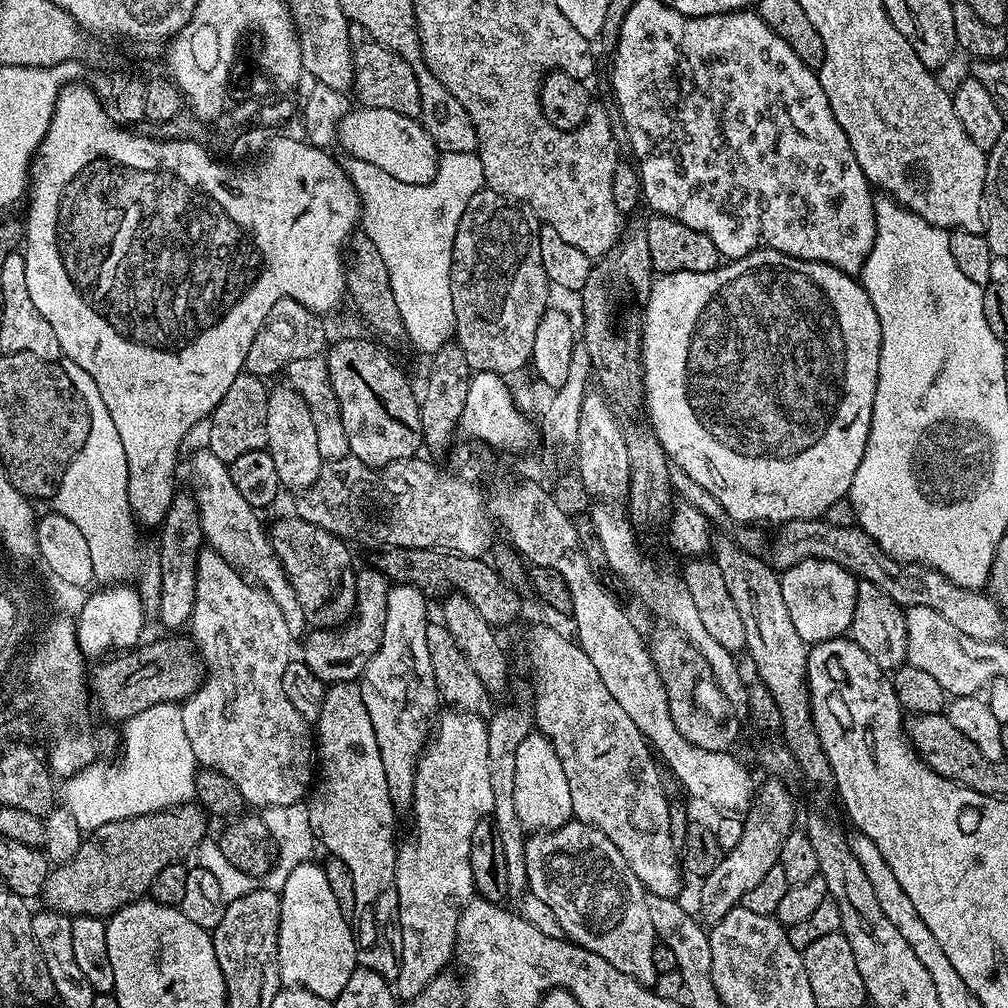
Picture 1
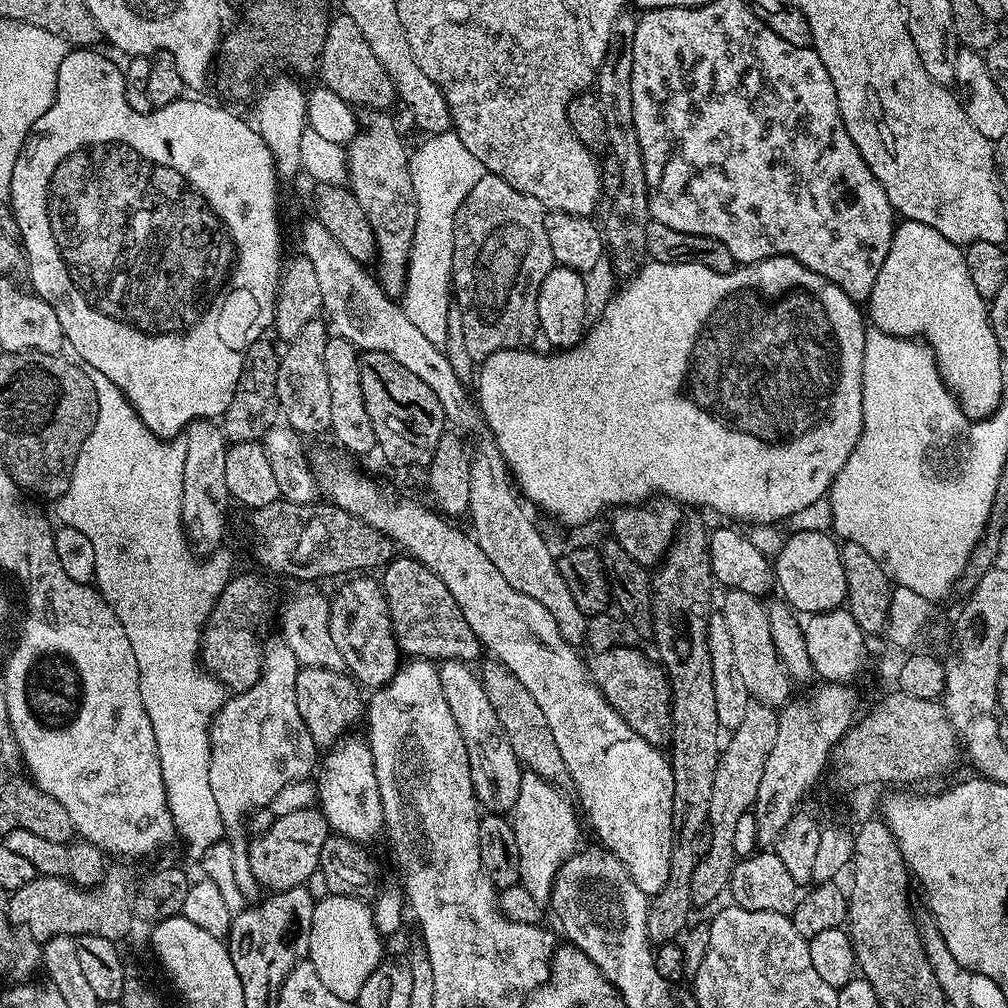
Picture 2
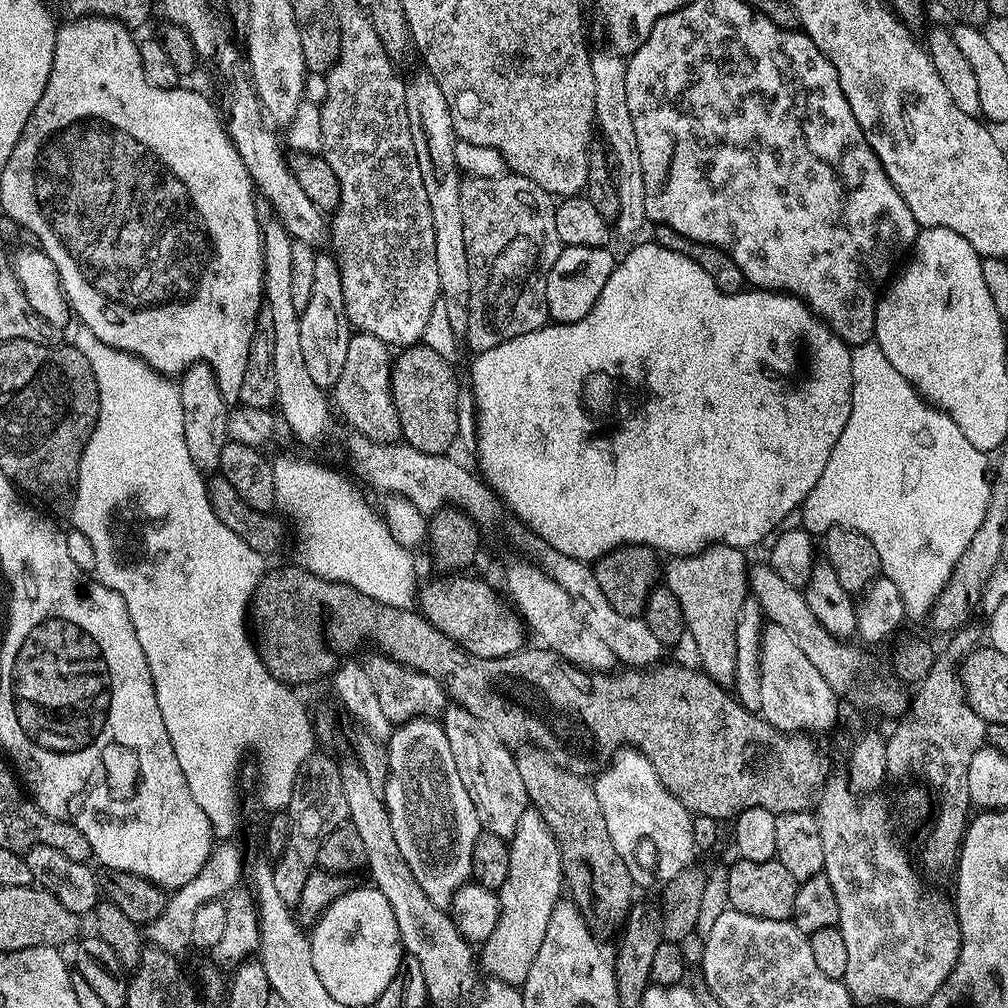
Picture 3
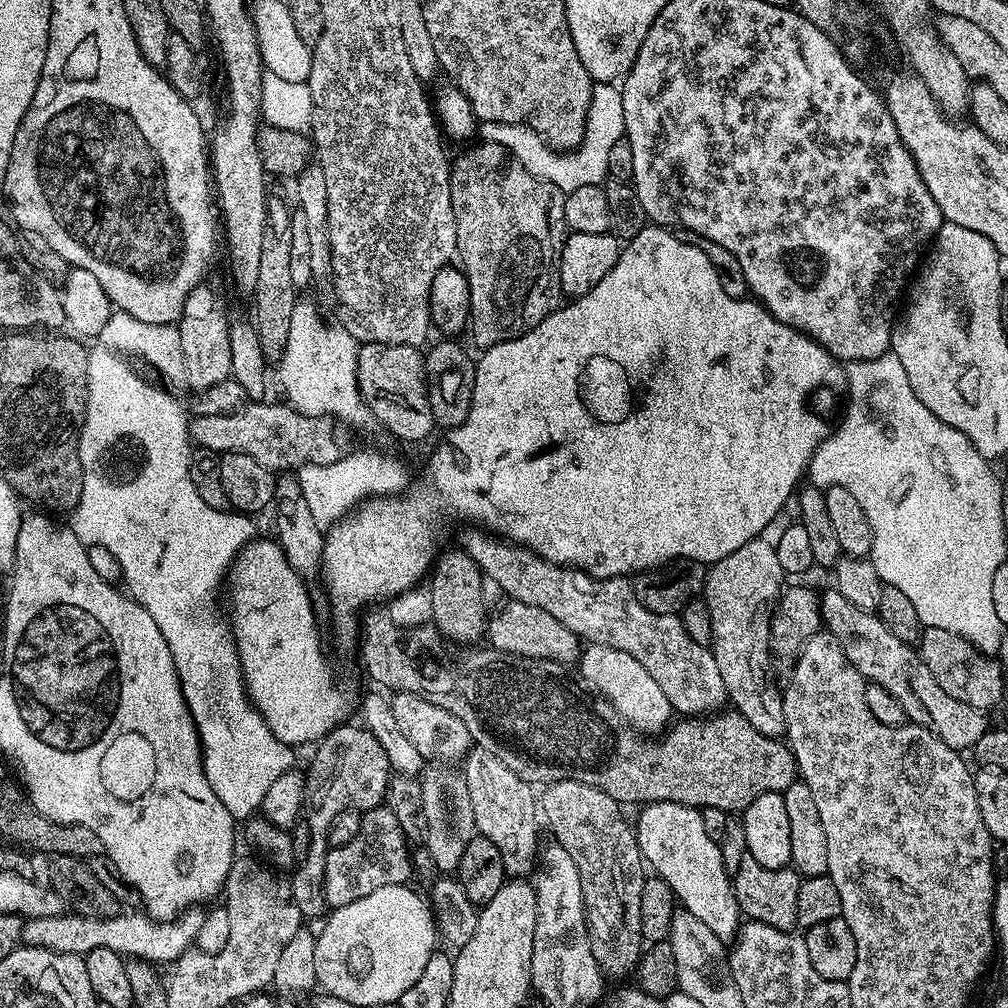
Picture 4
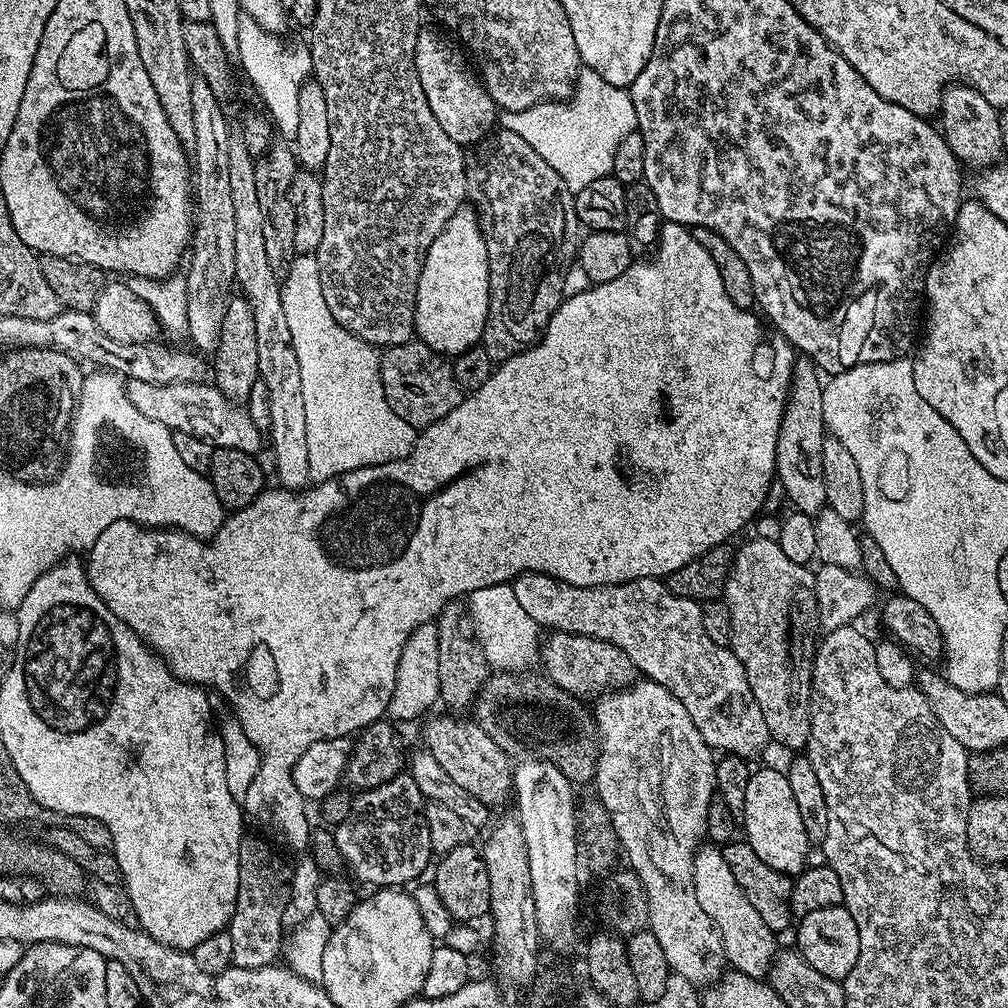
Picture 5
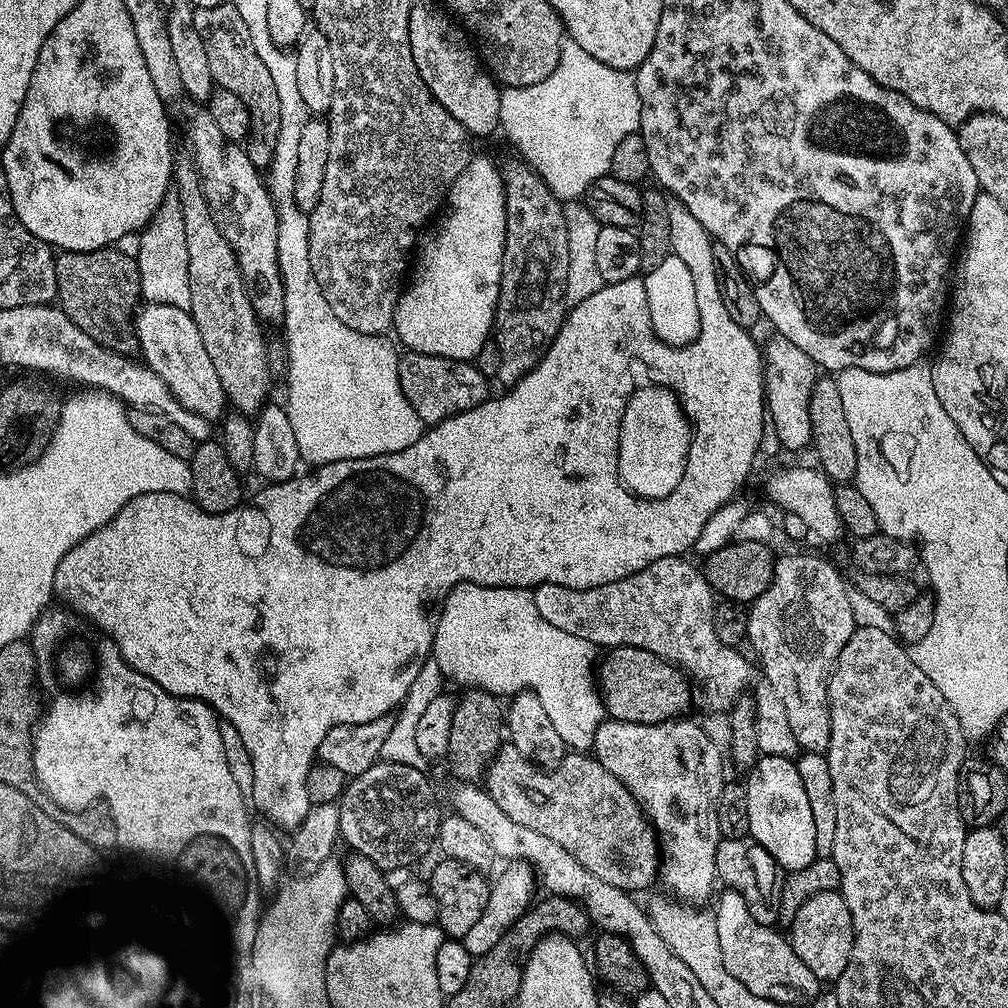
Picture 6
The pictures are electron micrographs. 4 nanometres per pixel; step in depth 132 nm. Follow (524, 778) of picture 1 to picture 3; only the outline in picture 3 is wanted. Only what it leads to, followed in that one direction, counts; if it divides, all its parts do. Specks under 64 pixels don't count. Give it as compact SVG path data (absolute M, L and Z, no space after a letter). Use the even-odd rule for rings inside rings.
M529 806L518 821L518 830L512 836L508 845L510 854L510 871L506 873L506 882L498 889L500 898L500 917L498 926L494 926L494 934L486 938L486 942L479 949L478 964L484 968L493 980L501 980L503 984L523 985L526 974L530 974L530 966L534 966L534 958L542 946L542 938L546 938L546 926L550 922L550 913L554 906L562 899L562 885L564 884L564 871L560 857L560 843L546 826L542 814Z

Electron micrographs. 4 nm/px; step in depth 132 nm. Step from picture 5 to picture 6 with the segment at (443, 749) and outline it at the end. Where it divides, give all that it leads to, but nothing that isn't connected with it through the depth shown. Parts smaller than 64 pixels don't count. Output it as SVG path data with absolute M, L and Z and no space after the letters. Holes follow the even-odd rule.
M504 742L501 743L500 748L489 763L486 773L487 780L486 790L490 794L490 798L494 798L494 802L498 802L498 806L502 806L502 811L509 815L510 818L514 818L514 822L519 822L522 826L530 826L530 830L538 830L538 834L546 834L546 838L551 838L554 842L558 842L564 850L570 850L570 854L574 854L574 858L578 858L578 862L582 862L592 874L602 878L602 882L610 882L610 886L618 886L623 892L633 894L640 894L643 888L650 887L655 880L657 883L658 873L662 868L662 852L658 847L657 833L650 827L641 805L634 799L629 788L621 780L614 778L614 774L610 774L606 770L606 766L602 766L602 762L596 760L595 755L569 751L561 758L559 764L545 770L541 765L533 764L531 760L525 758L512 743Z

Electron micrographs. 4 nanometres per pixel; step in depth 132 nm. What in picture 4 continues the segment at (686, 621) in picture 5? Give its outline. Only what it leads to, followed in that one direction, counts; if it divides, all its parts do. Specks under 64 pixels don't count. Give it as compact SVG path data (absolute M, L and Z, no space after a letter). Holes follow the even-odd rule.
M464 526L460 532L459 547L480 567L481 573L487 579L498 582L501 593L509 601L517 600L529 606L538 606L552 614L567 630L593 644L605 644L618 650L626 650L626 654L634 654L650 678L658 682L662 694L670 702L670 706L681 717L700 718L705 714L715 713L729 703L726 684L722 682L722 674L718 671L718 664L714 662L711 647L694 642L690 634L684 629L683 619L676 614L658 614L652 612L636 596L635 587L625 577L615 576L609 580L599 580L579 572L577 568L564 568L560 564L551 564L536 552L525 548L522 544L514 544L480 526Z

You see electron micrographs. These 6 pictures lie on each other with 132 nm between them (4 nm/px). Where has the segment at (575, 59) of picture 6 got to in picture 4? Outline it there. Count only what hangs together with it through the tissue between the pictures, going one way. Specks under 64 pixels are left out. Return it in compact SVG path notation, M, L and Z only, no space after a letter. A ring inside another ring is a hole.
M598 82L592 87L583 142L569 154L559 154L555 149L549 147L544 137L538 135L527 124L481 121L476 132L481 141L502 146L519 161L524 169L540 180L546 180L552 185L558 186L567 194L579 187L601 185L607 179L611 147L623 139L624 130L625 119L619 89L613 83L601 84Z

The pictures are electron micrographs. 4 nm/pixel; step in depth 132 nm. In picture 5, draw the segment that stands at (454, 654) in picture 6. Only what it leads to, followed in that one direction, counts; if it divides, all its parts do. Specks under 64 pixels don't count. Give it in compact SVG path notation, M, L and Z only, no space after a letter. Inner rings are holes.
M511 583L495 584L470 593L470 611L476 627L476 639L488 659L489 669L496 672L527 673L541 655L542 629L522 610Z

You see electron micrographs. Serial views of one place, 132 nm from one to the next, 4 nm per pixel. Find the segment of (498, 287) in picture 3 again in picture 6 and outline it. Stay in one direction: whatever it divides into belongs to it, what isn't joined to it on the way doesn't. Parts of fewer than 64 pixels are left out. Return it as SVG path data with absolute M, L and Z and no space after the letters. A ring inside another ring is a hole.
M520 158L508 160L500 168L504 180L504 201L506 202L506 246L502 254L502 278L496 303L494 342L502 354L495 379L511 386L521 380L543 358L545 352L560 332L566 315L566 270L570 270L570 242L566 234L564 204L552 192L550 186Z

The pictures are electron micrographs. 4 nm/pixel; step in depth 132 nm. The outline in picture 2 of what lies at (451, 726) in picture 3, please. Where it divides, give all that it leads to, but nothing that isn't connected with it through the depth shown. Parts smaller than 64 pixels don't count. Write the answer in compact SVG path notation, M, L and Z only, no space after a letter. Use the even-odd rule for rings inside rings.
M463 660L439 661L442 694L446 698L446 706L450 706L450 714L454 714L454 722L458 722L462 746L466 746L477 805L488 814L508 814L518 798L522 765L514 750L510 750L510 742L506 742L502 726L498 726L498 714L494 714L494 706L490 706L490 698L486 698L479 675L468 668L471 667Z

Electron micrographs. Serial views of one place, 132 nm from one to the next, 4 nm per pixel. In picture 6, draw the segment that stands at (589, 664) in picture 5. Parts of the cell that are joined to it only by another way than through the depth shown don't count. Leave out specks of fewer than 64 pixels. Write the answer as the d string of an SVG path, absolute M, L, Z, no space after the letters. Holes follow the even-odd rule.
M617 645L598 668L598 686L607 715L618 721L654 725L683 717L692 700L686 688L687 675L675 664L641 647Z

